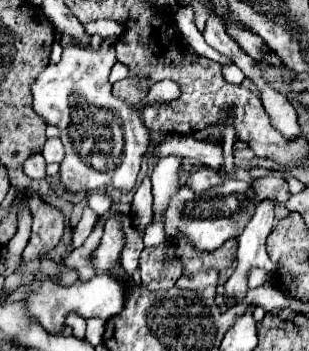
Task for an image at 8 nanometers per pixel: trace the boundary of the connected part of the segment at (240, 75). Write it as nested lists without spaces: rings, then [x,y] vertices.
[[[234,64],[222,66],[222,74],[230,84],[240,84],[244,78],[244,73]]]

